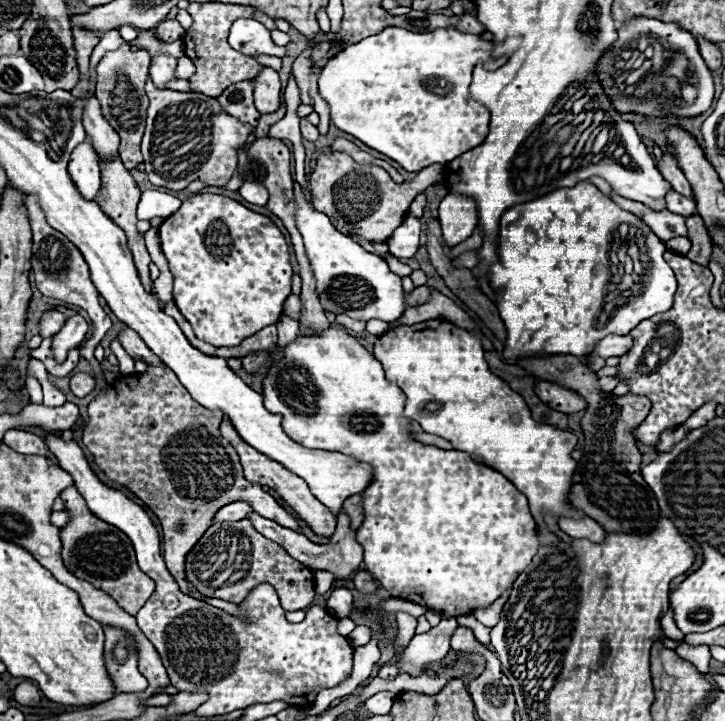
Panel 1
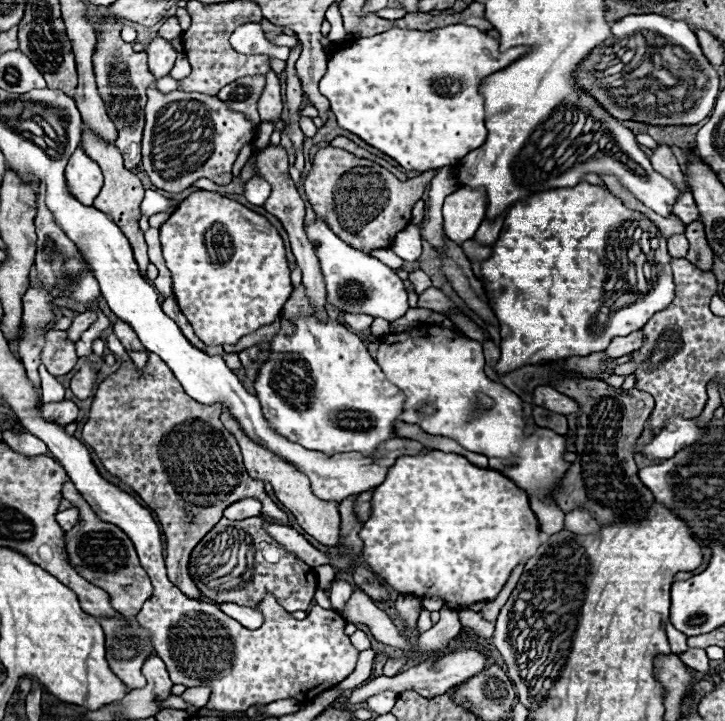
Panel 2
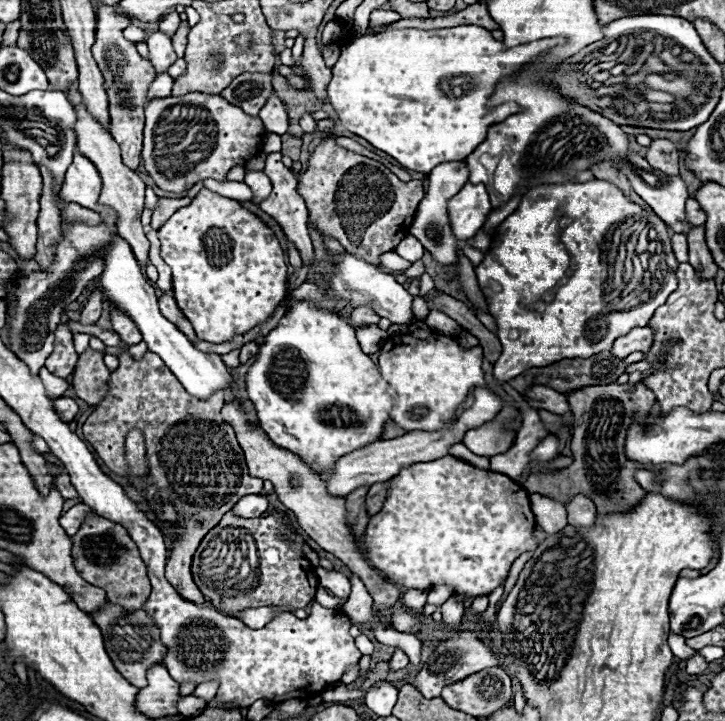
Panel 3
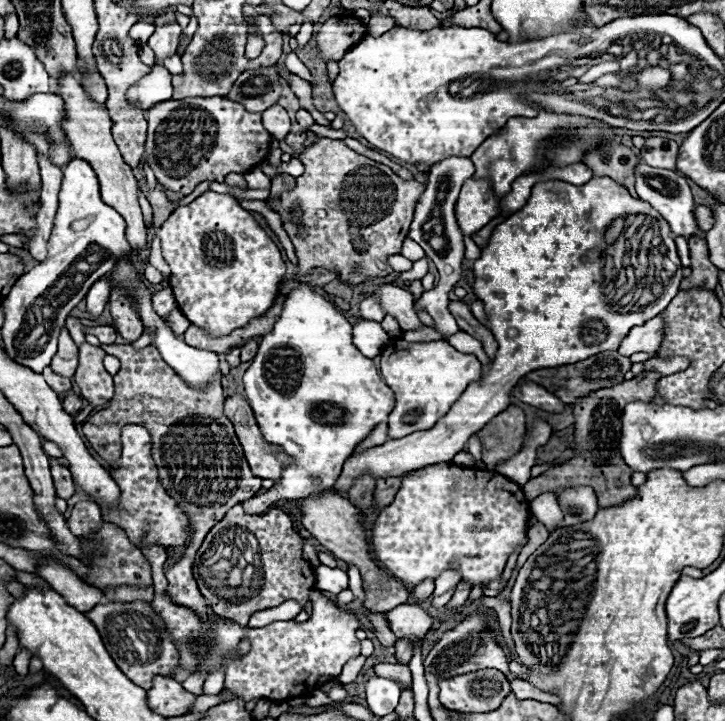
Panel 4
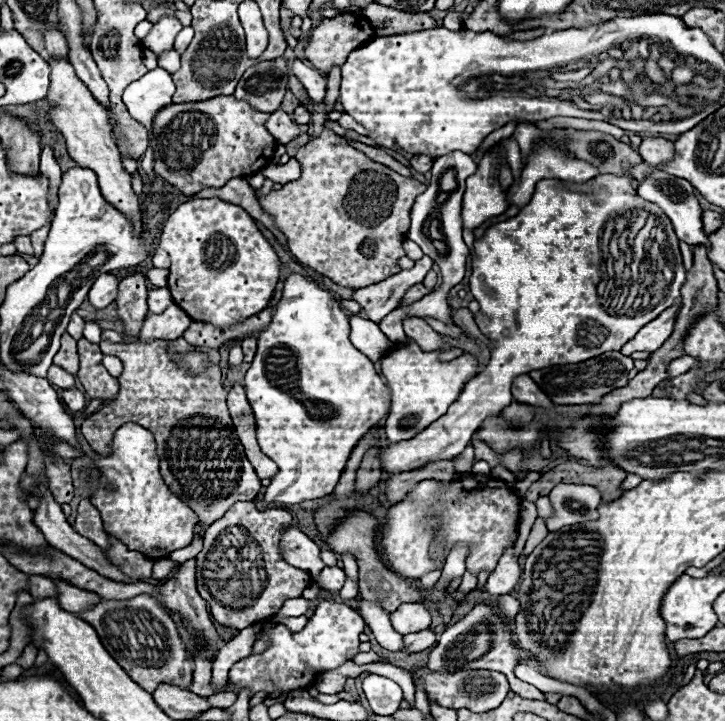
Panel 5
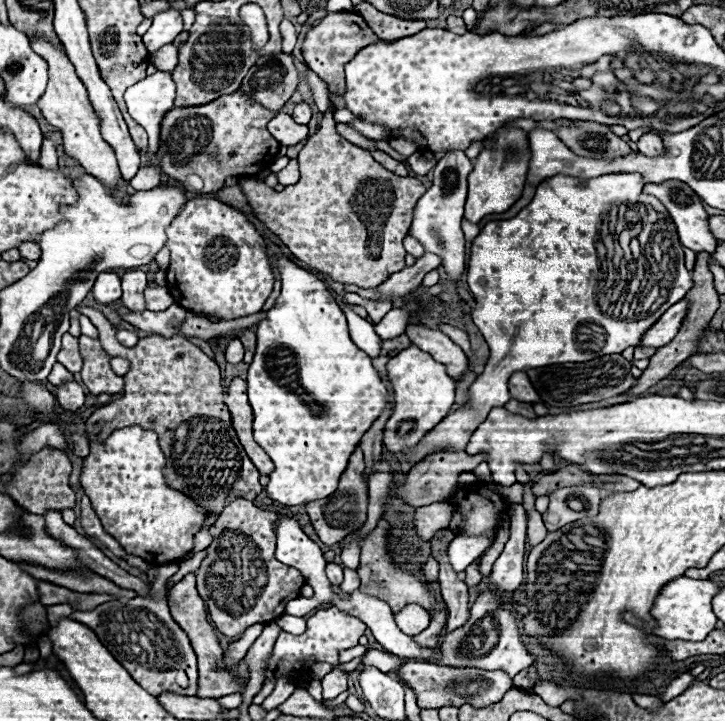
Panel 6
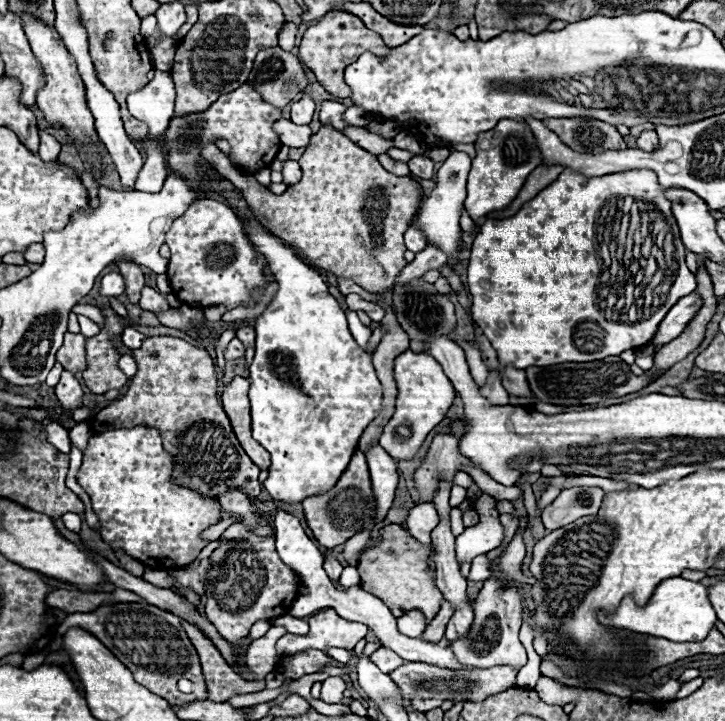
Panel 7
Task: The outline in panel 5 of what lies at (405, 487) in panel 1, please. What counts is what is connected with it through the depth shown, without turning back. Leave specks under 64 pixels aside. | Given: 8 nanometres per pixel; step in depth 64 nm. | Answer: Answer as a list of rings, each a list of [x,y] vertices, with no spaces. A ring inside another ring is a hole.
[[[290,274],[284,282],[284,294],[272,322],[258,336],[258,352],[244,378],[246,396],[256,416],[258,444],[280,468],[278,476],[274,476],[266,488],[262,504],[300,504],[302,500],[332,494],[358,440],[386,418],[392,396],[390,388],[374,370],[374,362],[358,352],[348,336],[348,318],[334,296],[302,274]],[[456,474],[456,478],[446,484],[440,480],[422,480],[412,486],[402,502],[386,512],[384,524],[378,532],[378,546],[390,570],[408,580],[420,580],[424,574],[438,568],[438,562],[430,556],[430,548],[438,536],[444,538],[444,558],[454,544],[464,542],[468,546],[466,572],[478,576],[486,570],[492,574],[504,550],[516,542],[520,516],[522,500],[514,494],[510,484],[498,478]]]

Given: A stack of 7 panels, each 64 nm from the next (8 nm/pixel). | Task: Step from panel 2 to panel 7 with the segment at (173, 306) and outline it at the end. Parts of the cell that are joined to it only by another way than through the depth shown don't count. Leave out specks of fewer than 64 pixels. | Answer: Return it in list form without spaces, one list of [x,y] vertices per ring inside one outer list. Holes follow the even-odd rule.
[[[142,288],[142,298],[140,298],[140,308],[150,310],[150,312],[164,312],[170,308],[168,304],[168,294],[156,290],[156,288]]]

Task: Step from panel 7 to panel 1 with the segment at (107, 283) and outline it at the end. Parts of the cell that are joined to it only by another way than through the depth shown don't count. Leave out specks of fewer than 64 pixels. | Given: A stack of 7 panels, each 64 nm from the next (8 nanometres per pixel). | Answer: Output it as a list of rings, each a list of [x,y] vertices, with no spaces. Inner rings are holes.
[[[70,316],[66,318],[66,324],[54,334],[54,342],[52,342],[52,356],[54,360],[60,364],[66,360],[70,350],[76,350],[84,340],[86,340],[86,332],[88,332],[88,322],[82,316]]]

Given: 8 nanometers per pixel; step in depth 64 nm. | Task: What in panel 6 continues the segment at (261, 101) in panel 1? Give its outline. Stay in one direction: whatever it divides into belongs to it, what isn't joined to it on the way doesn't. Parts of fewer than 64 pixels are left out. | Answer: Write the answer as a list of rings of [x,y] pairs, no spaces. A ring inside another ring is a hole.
[[[278,112],[270,122],[268,122],[268,130],[270,134],[282,144],[282,146],[294,146],[298,142],[302,142],[304,138],[308,138],[308,126],[296,124],[292,120],[292,116]]]

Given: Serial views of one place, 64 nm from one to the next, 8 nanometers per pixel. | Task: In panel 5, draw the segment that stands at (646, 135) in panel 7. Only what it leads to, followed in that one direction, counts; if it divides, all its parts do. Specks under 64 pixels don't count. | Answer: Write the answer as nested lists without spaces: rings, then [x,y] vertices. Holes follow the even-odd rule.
[[[644,138],[638,152],[640,152],[642,160],[652,166],[666,164],[674,158],[674,142],[670,142],[666,138]]]

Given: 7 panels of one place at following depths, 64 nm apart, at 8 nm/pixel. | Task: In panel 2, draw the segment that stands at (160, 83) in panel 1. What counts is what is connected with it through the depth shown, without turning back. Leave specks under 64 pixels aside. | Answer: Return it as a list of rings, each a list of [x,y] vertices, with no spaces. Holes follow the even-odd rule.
[[[156,36],[150,42],[150,46],[146,48],[146,52],[148,52],[148,58],[150,58],[148,62],[150,62],[150,72],[154,74],[154,80],[160,80],[162,76],[168,76],[172,66],[174,66],[174,62],[176,62],[176,56],[178,56],[172,50],[170,42],[166,42],[164,38]]]

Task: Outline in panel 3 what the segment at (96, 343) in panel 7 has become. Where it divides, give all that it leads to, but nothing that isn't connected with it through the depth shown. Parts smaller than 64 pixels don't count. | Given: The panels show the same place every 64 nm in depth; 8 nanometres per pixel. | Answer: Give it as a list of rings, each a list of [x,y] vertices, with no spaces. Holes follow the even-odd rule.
[[[90,348],[84,354],[80,354],[74,380],[72,380],[76,396],[92,406],[98,404],[98,400],[102,400],[106,382],[110,378],[110,370],[104,366],[102,356],[104,352],[96,352]]]

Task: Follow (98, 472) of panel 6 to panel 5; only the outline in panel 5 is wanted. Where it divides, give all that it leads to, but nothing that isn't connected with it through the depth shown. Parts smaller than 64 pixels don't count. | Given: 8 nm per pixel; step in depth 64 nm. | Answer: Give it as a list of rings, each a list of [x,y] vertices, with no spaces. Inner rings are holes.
[[[128,422],[118,428],[112,444],[112,456],[94,458],[94,470],[100,474],[100,482],[96,482],[90,496],[102,514],[104,530],[120,538],[130,550],[138,550],[148,558],[164,558],[174,550],[186,548],[192,542],[198,518],[162,482],[154,436],[146,428]],[[106,482],[114,486],[114,492],[106,490]]]

